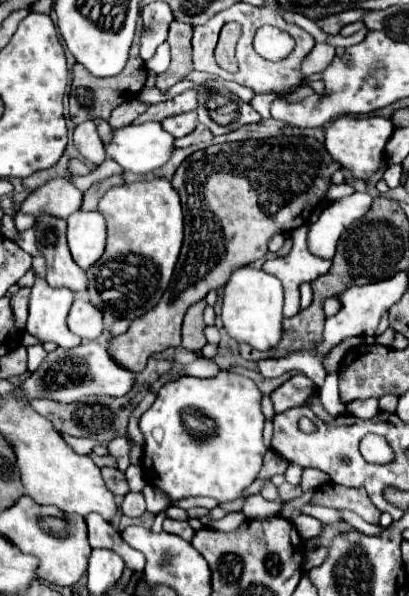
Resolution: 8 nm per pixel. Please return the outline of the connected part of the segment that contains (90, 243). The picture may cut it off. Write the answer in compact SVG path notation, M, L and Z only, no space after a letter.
M76 212L68 216L68 246L74 262L88 270L106 250L106 222L98 212Z

